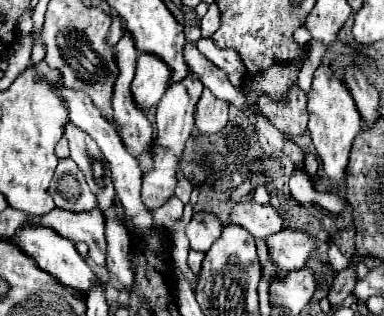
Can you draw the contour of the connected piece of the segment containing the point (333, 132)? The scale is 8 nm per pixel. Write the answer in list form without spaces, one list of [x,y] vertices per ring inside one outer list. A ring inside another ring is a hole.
[[[319,66],[313,74],[313,84],[311,84],[311,90],[307,92],[307,112],[309,112],[309,126],[307,128],[311,134],[311,142],[315,146],[315,152],[321,160],[323,172],[335,182],[343,180],[345,168],[349,162],[351,144],[355,140],[355,134],[361,130],[361,116],[357,112],[351,92],[331,72],[329,66]]]

